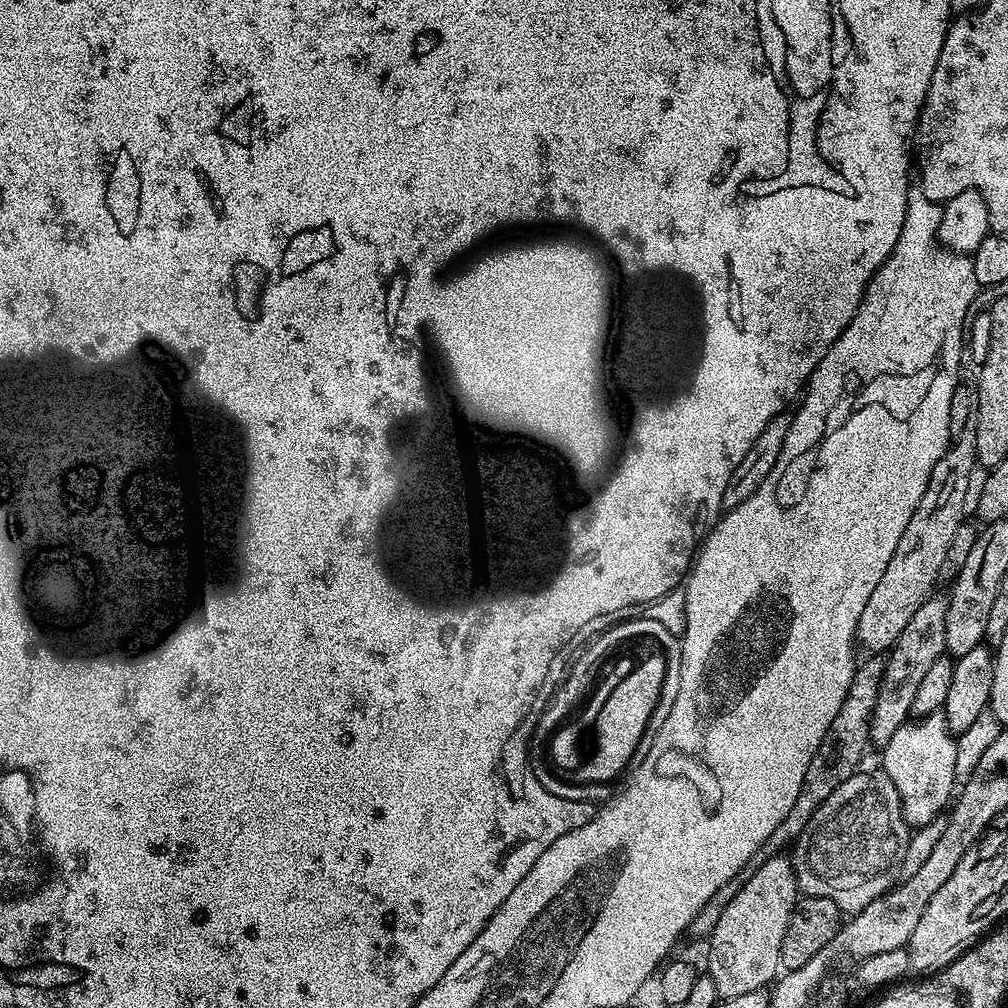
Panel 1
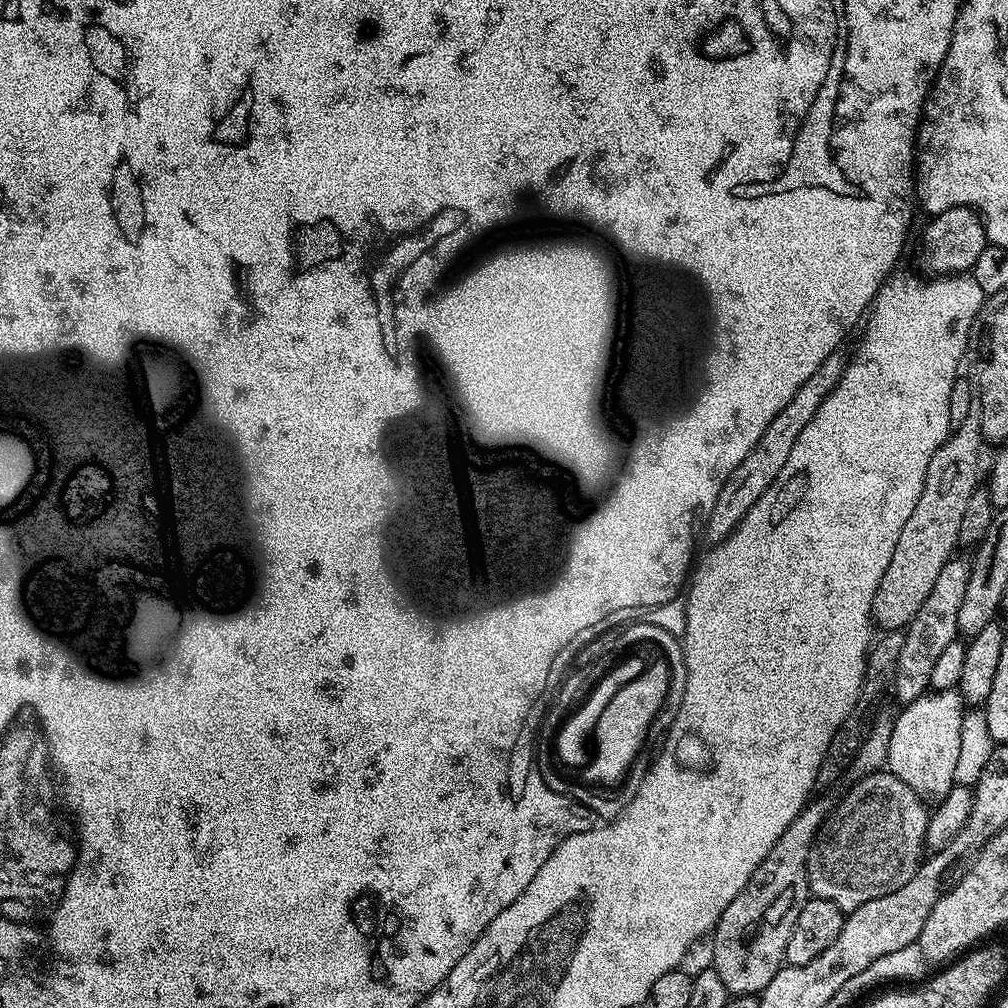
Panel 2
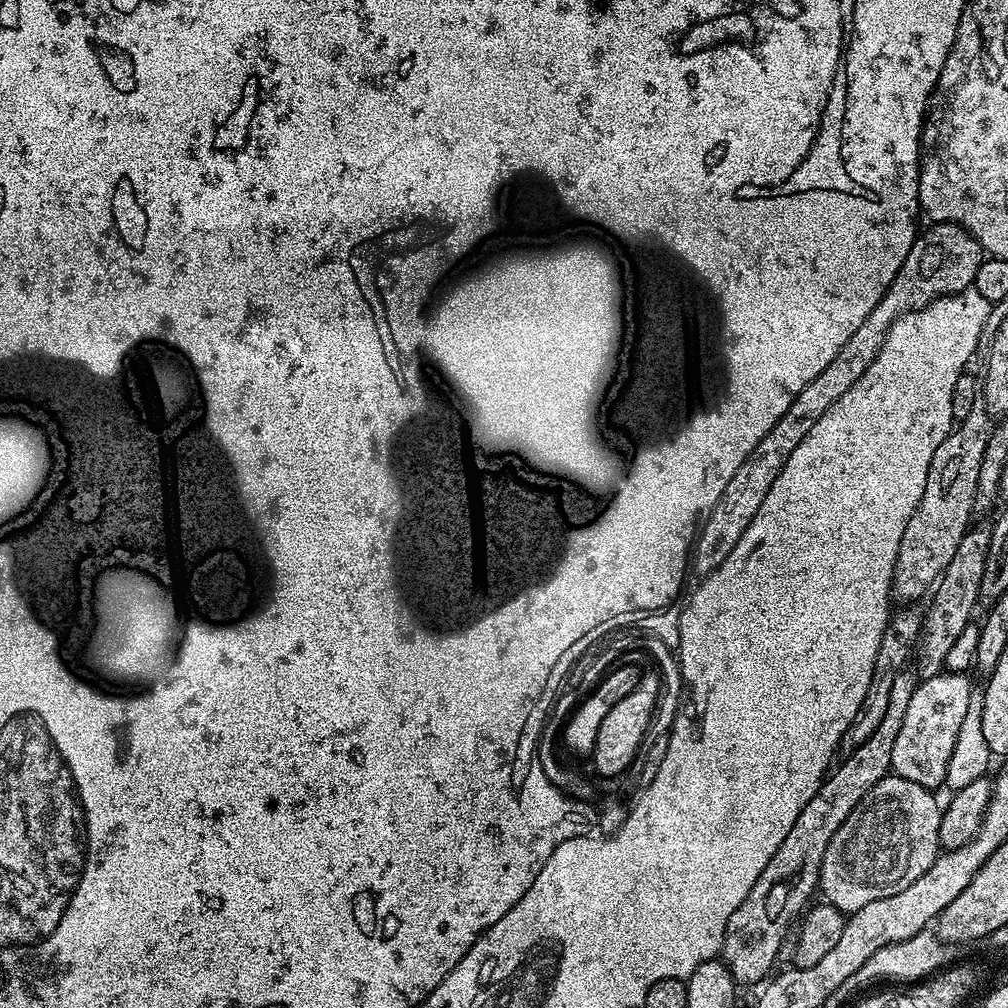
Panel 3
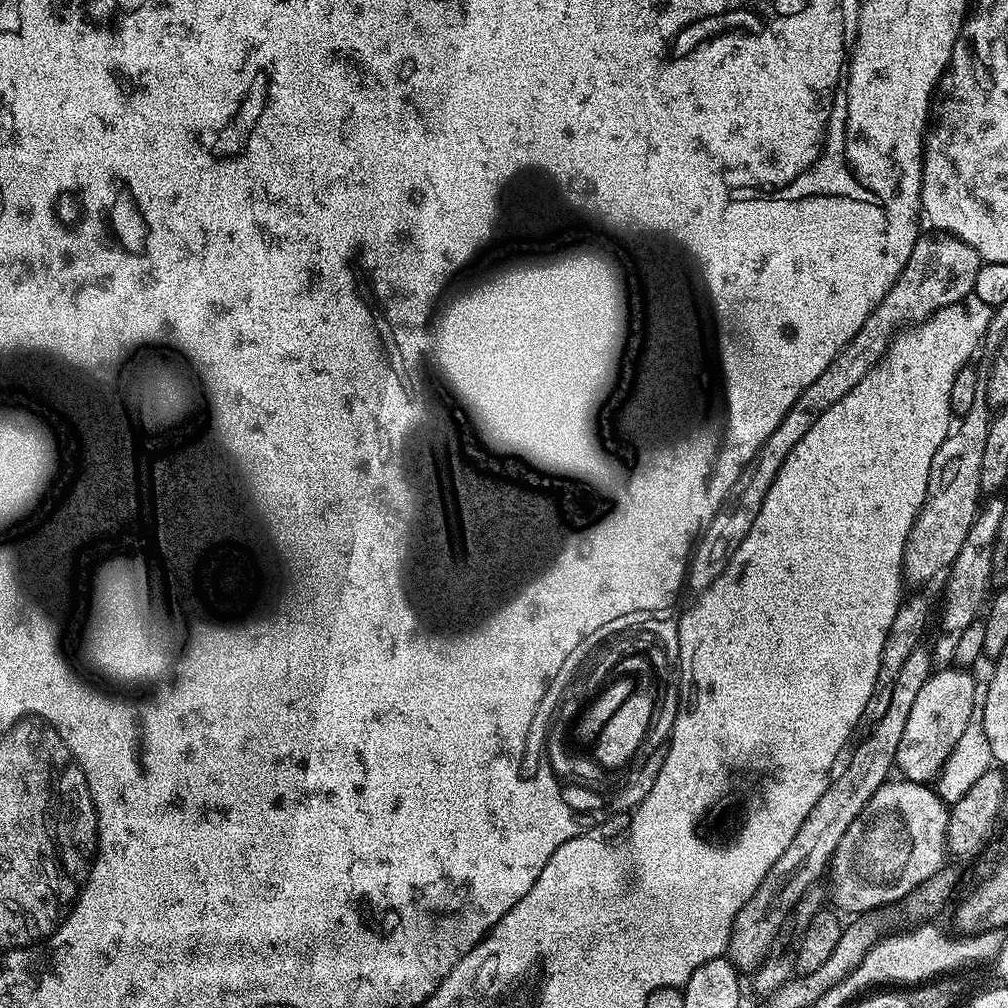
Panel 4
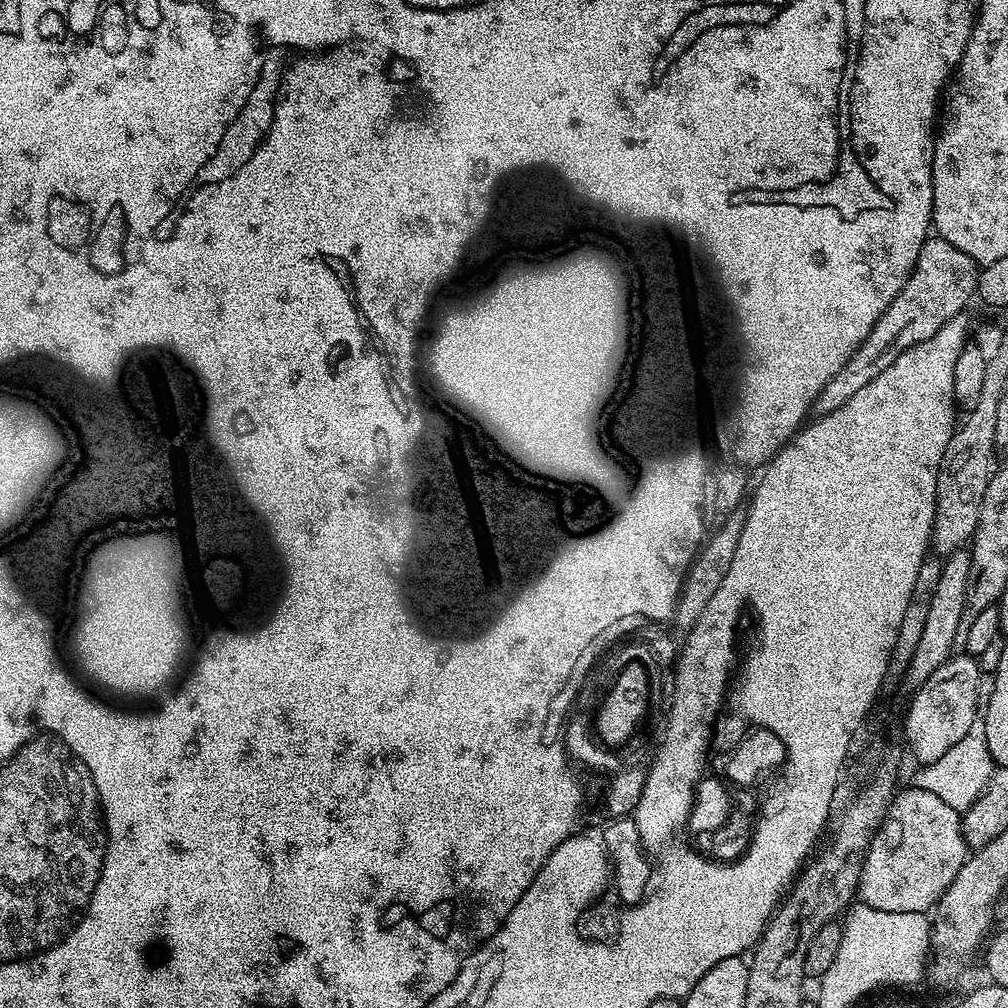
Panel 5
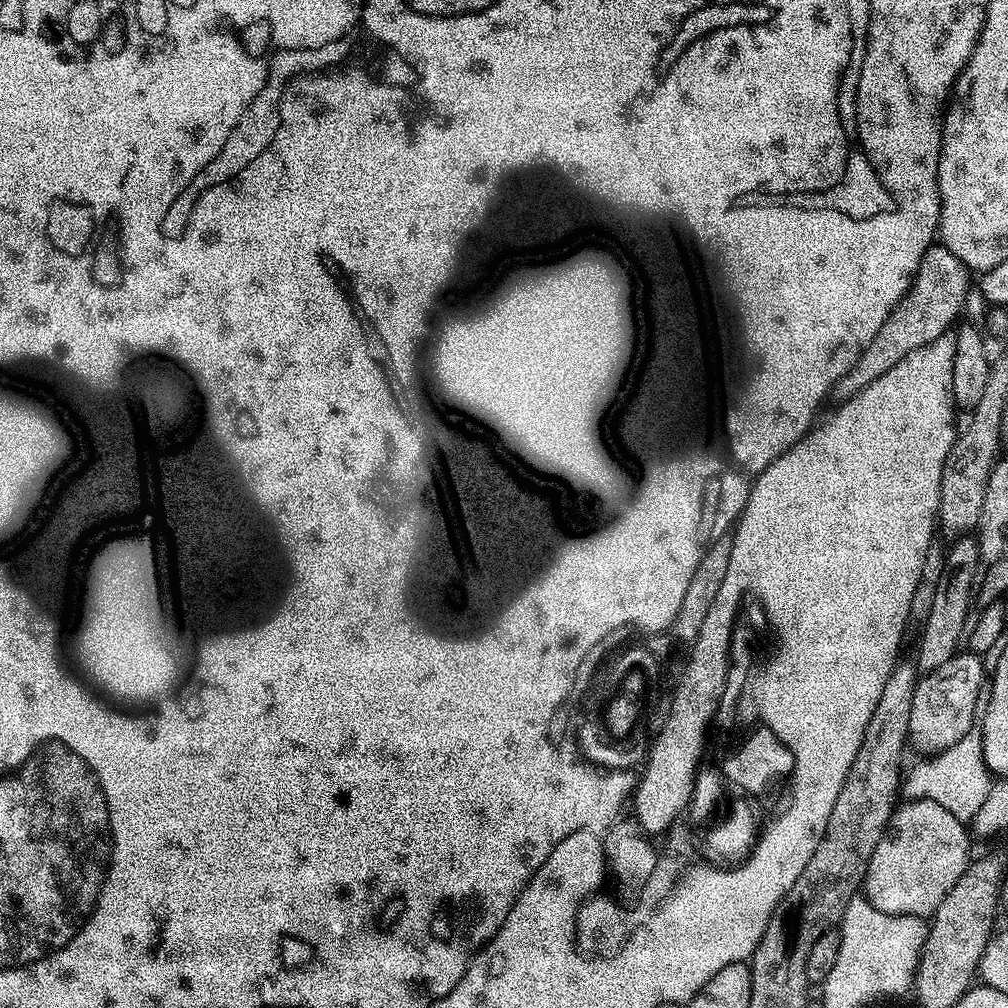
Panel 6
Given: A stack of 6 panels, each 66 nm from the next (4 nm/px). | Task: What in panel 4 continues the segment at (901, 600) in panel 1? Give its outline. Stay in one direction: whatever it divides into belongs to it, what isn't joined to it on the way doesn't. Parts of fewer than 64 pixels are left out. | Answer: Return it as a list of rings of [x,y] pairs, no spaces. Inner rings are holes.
[[[977,398],[974,406],[959,417],[938,454],[934,454],[928,496],[908,536],[908,549],[904,552],[904,573],[909,581],[928,580],[940,571],[944,572],[954,558],[958,558],[958,550],[962,550],[962,542],[966,542],[966,534],[970,534],[970,526],[982,503],[979,474],[990,421],[988,408],[987,399]]]

